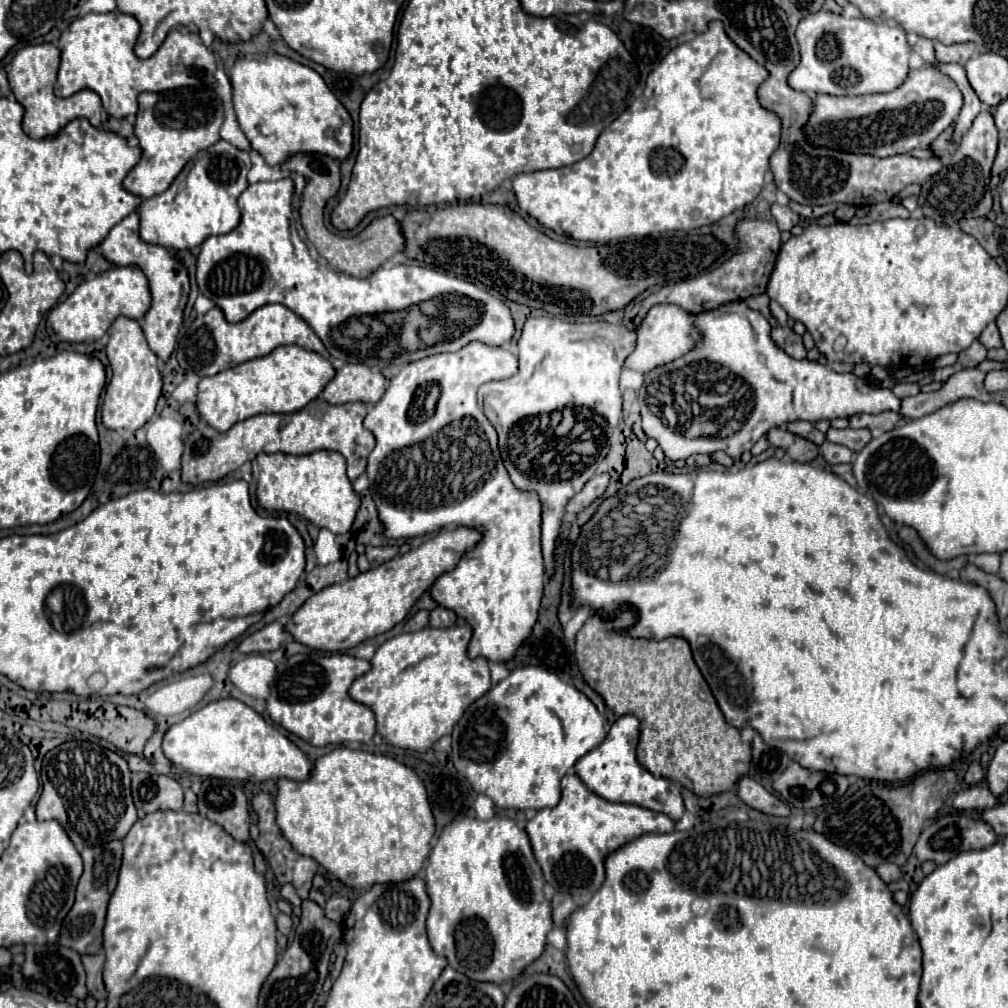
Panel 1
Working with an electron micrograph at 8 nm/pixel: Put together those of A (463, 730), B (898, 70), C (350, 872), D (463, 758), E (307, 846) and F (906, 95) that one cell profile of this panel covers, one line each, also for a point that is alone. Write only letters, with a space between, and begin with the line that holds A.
A D
B
C E
F

